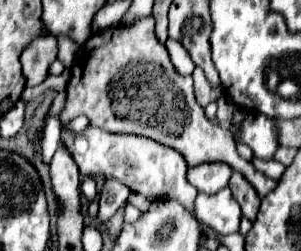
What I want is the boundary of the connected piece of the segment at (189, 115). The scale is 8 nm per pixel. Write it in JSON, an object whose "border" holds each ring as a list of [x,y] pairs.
{"border":[[[147,16],[133,26],[119,24],[101,34],[93,34],[81,46],[71,66],[71,80],[67,86],[67,102],[61,112],[61,122],[67,124],[79,114],[85,114],[91,120],[91,126],[107,132],[153,138],[183,154],[189,166],[203,162],[227,162],[233,170],[239,170],[263,198],[273,186],[277,186],[277,180],[267,178],[251,162],[243,160],[235,150],[229,130],[205,118],[203,108],[193,96],[193,78],[179,76],[173,70],[167,48],[155,38],[153,24],[153,16]]]}

